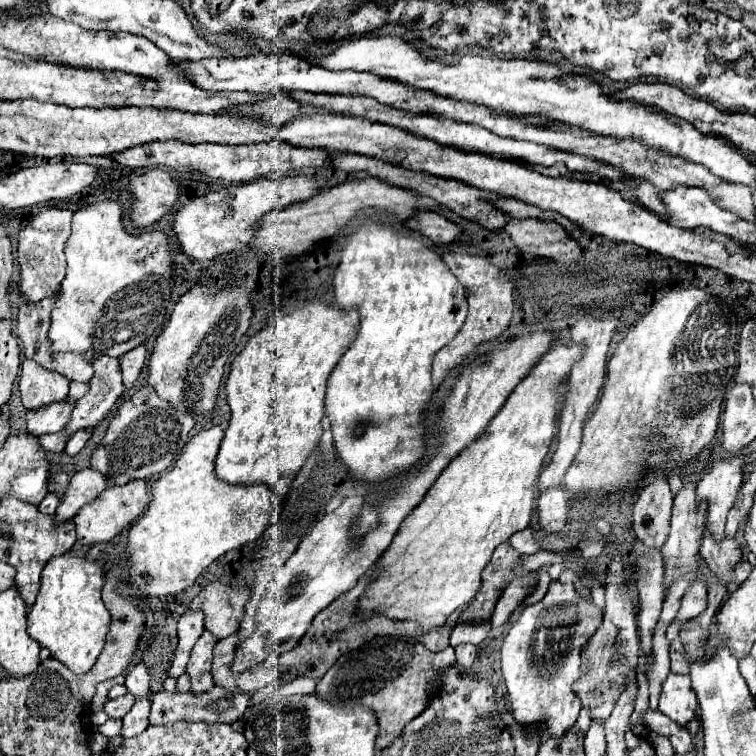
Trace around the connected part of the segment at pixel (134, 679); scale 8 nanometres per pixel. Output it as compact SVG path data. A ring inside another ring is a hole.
M137 664L127 672L125 686L135 698L149 698L151 696L151 686L149 684L151 684L151 676L149 676L149 672L143 664Z

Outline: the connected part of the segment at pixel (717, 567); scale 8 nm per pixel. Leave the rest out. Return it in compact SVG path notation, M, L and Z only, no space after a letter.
M707 530L703 532L699 552L705 558L705 562L709 564L711 572L715 572L723 584L729 582L727 580L729 570L741 560L741 548L739 548L739 542L735 538L725 536L723 540L715 542L715 538L711 538L711 534L707 534Z

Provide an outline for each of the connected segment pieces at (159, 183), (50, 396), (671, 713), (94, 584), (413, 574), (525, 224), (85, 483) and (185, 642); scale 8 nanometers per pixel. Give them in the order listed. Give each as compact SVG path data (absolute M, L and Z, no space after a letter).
M159 168L135 176L129 182L129 190L135 194L133 212L129 216L137 228L151 226L161 220L183 194L179 182Z
M23 360L21 362L21 378L19 378L19 392L23 406L39 408L55 400L65 400L69 392L69 382L63 374L55 374L53 370L43 370L37 362Z
M669 672L661 688L659 710L681 726L697 716L697 698L695 692L691 692L691 680L685 674Z
M69 550L67 554L51 558L43 568L41 590L27 616L27 632L75 674L91 670L107 642L111 614L101 600L103 584L105 572L101 564Z
M557 342L531 370L531 374L519 382L513 394L507 398L503 410L493 418L483 436L463 450L451 466L447 466L435 484L429 488L421 504L403 520L393 544L381 556L375 568L379 574L373 584L359 598L361 614L383 612L391 620L413 620L425 632L447 622L449 614L461 604L471 600L481 584L481 570L491 560L493 550L511 538L511 534L529 528L535 502L539 498L539 476L543 460L549 452L551 440L557 432L557 404L559 386L569 376L575 362L581 360L585 344L581 342Z
M509 220L503 226L513 240L513 244L525 254L535 258L555 258L555 260L577 260L581 256L581 246L555 222L539 220Z
M83 468L79 470L67 490L65 490L65 498L61 500L61 506L55 512L55 520L71 520L85 504L89 504L91 500L95 500L105 488L109 486L109 480L105 474L99 474L95 468Z
M187 610L181 618L179 618L179 644L175 650L175 660L171 664L169 676L177 678L185 672L185 666L189 662L189 652L193 648L193 644L197 642L197 638L203 632L203 612L201 610Z

